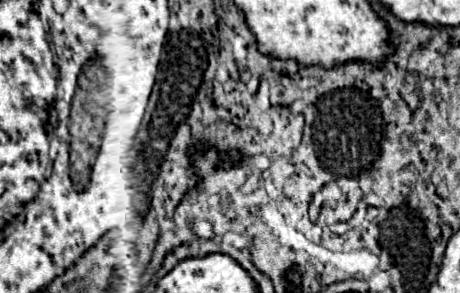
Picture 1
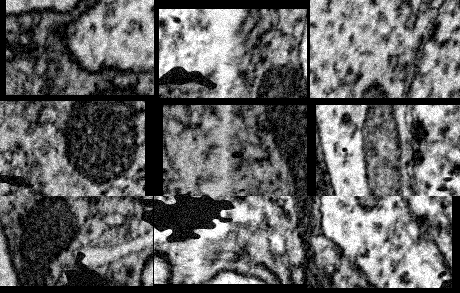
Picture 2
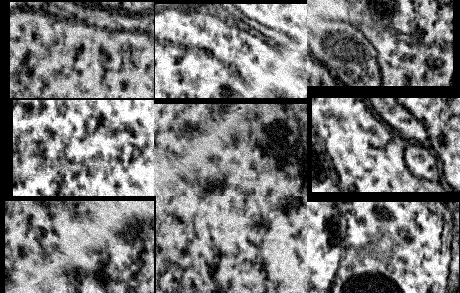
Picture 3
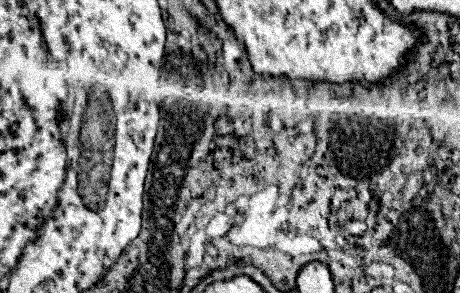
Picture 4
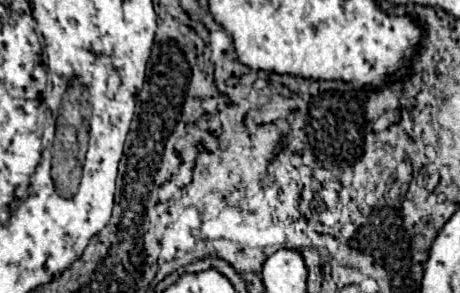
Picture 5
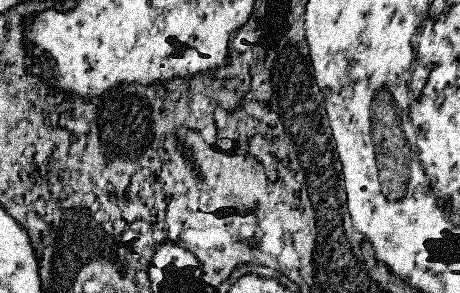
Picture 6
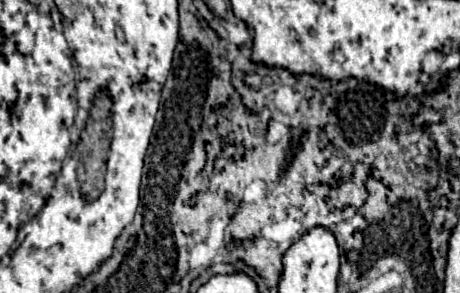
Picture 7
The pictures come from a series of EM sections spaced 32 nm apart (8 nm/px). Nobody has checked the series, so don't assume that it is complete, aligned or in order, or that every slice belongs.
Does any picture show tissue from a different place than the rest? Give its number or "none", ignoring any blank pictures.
3

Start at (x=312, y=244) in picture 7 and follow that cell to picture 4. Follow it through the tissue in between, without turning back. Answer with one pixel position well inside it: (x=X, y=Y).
(x=316, y=282)

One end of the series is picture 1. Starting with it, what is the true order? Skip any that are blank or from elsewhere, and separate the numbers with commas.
1, 2, 4, 5, 6, 7

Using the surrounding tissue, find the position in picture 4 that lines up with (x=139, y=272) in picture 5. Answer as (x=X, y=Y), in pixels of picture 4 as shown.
(x=169, y=286)

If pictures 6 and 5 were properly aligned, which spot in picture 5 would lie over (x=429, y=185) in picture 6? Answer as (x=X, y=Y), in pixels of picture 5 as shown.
(x=30, y=185)

